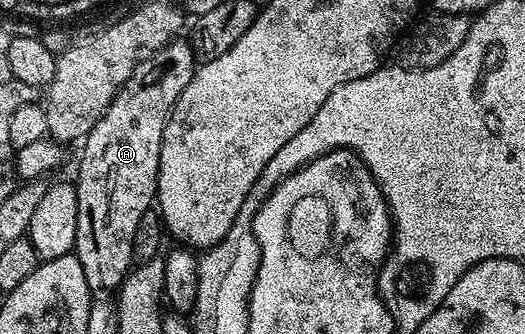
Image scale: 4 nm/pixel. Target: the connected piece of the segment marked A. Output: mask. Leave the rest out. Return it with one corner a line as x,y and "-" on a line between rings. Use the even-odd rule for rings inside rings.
189,40
169,41
163,49
158,49
134,70
134,74
126,80
124,87
112,99
96,127
92,127
92,131
88,131
88,135
81,142
82,158
78,161
78,181
76,180
78,191
76,239
72,252
80,259
80,267
84,267
84,279
88,279
91,294
113,294
125,281
126,274
132,268
134,261
132,238
136,235
140,219
144,219
144,215
155,204
158,195
160,143
164,139
164,127
176,99
180,99
184,87
188,87
188,83
194,77
195,68
196,60

